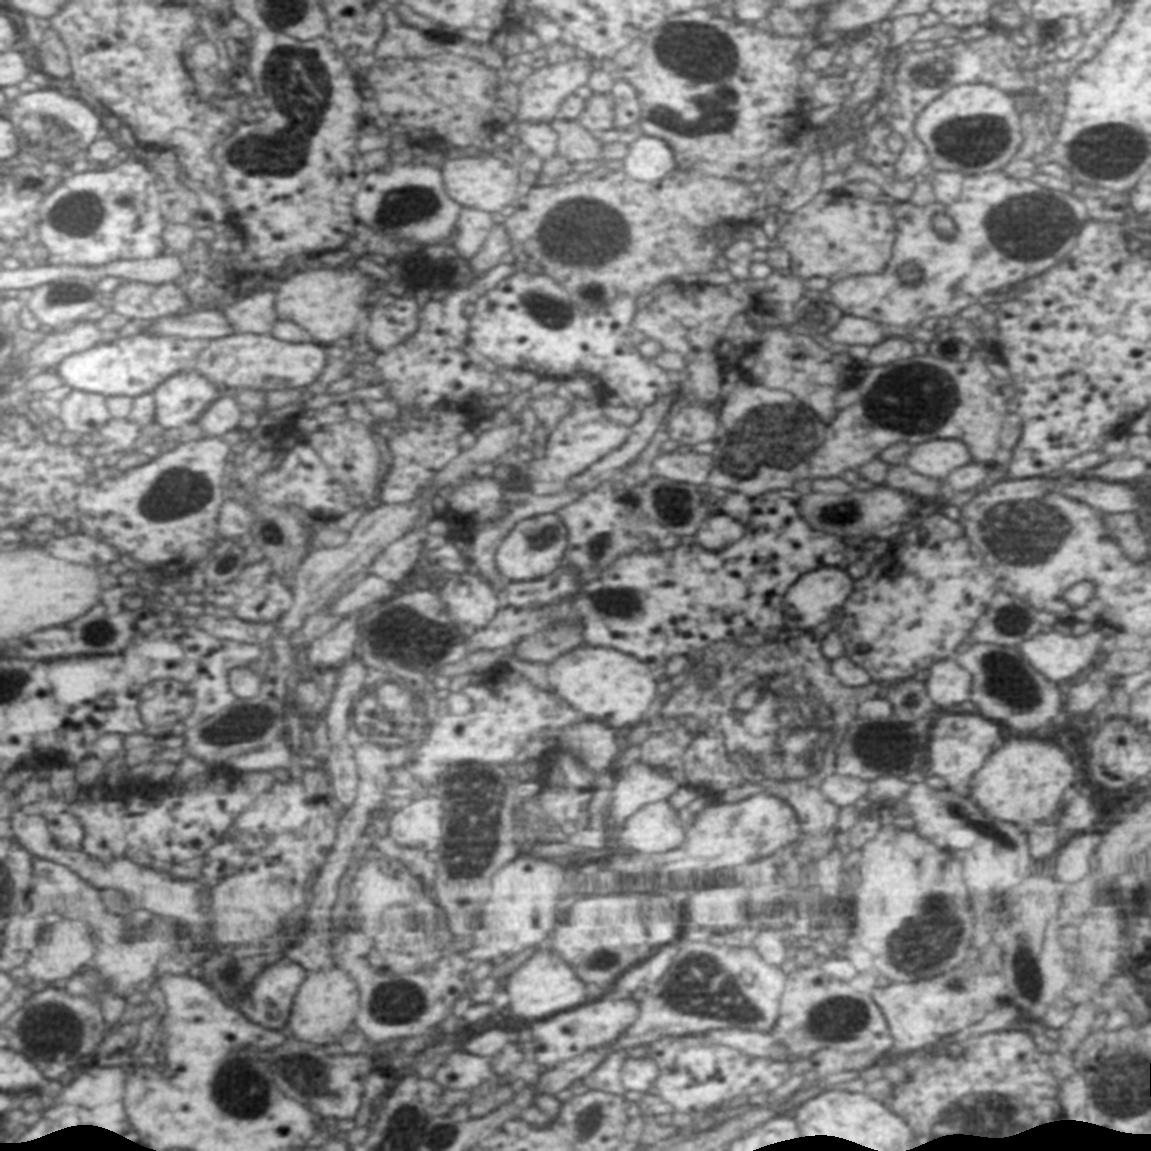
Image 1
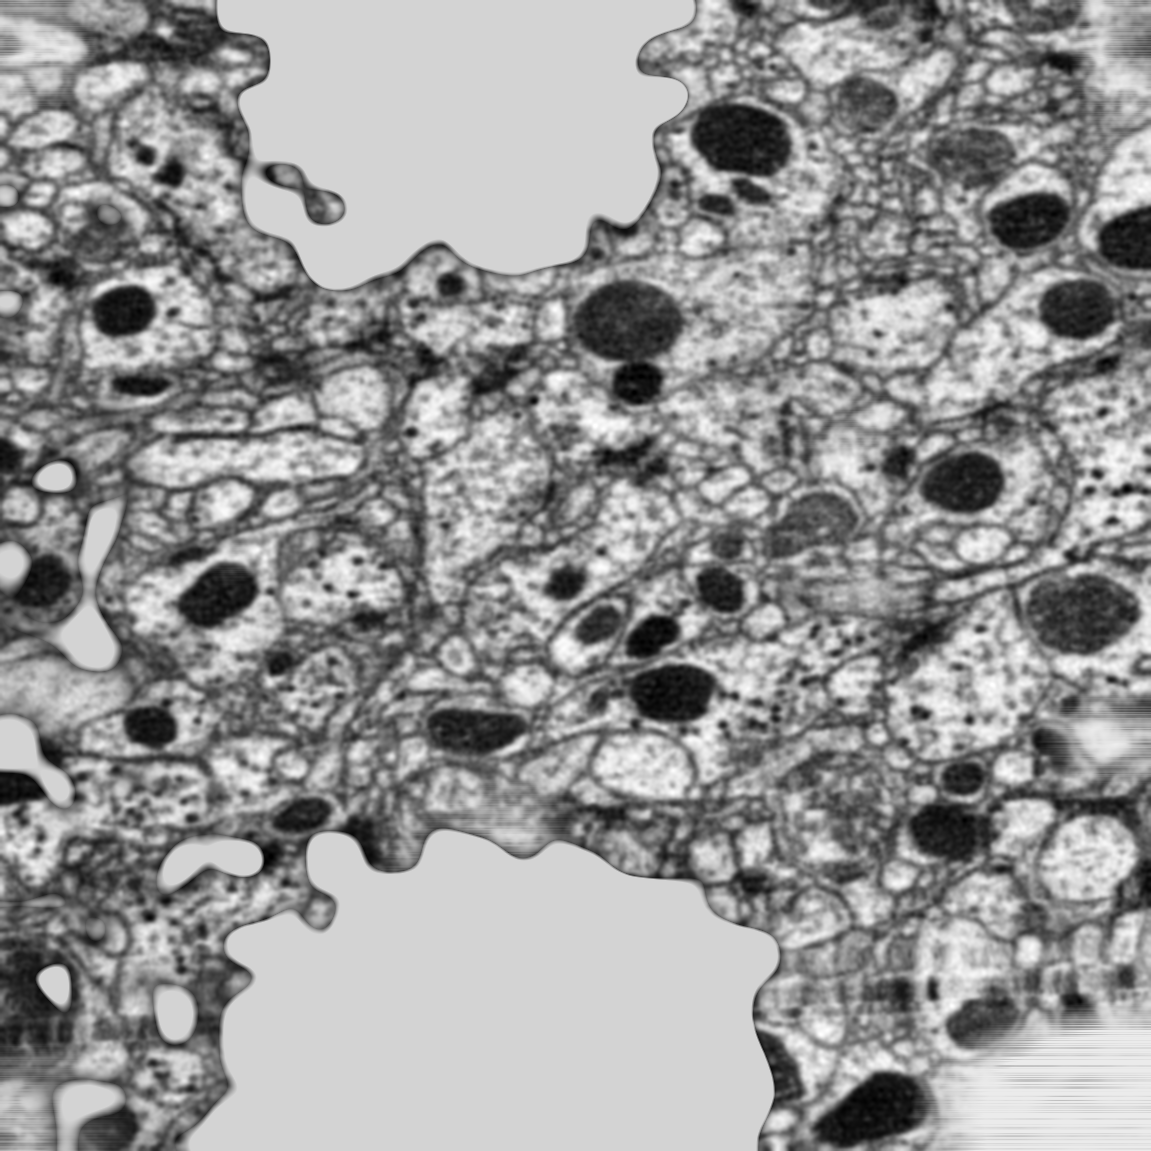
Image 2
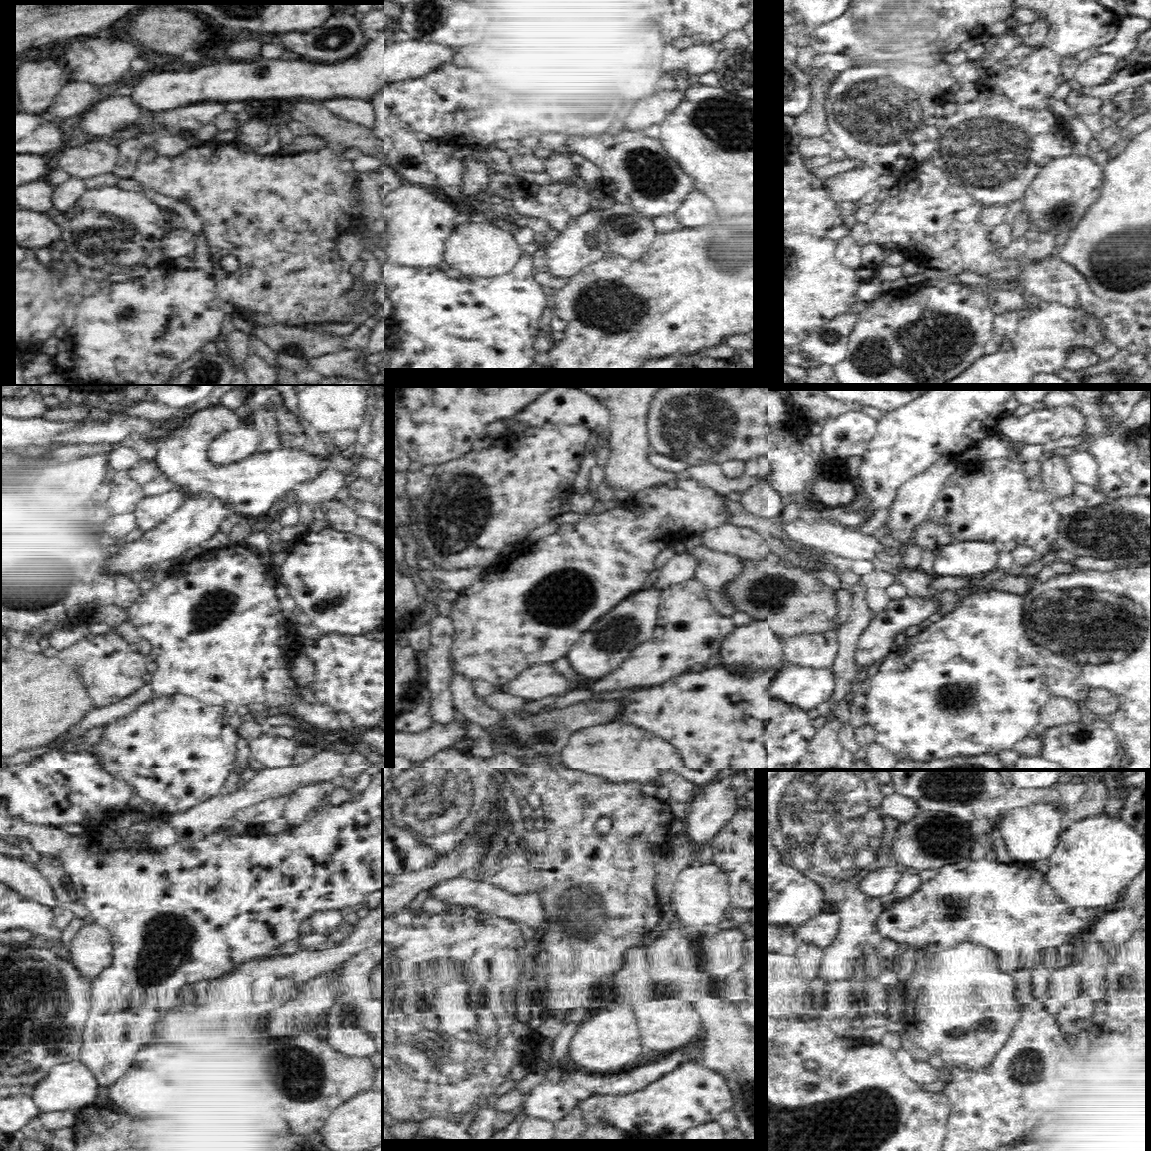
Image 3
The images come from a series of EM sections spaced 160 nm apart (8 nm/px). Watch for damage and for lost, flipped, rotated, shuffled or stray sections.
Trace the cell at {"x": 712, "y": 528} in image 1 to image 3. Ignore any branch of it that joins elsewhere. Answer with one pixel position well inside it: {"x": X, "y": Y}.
{"x": 764, "y": 644}

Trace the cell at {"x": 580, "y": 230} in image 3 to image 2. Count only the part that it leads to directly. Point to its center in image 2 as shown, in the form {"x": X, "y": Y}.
{"x": 551, "y": 324}

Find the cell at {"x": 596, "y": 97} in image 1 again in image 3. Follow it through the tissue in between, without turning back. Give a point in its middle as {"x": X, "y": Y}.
{"x": 654, "y": 110}

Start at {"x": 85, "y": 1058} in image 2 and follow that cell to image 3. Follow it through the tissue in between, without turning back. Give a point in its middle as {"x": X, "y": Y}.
{"x": 70, "y": 1086}

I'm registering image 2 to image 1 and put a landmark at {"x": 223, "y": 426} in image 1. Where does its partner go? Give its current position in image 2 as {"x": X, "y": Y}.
{"x": 274, "y": 518}

